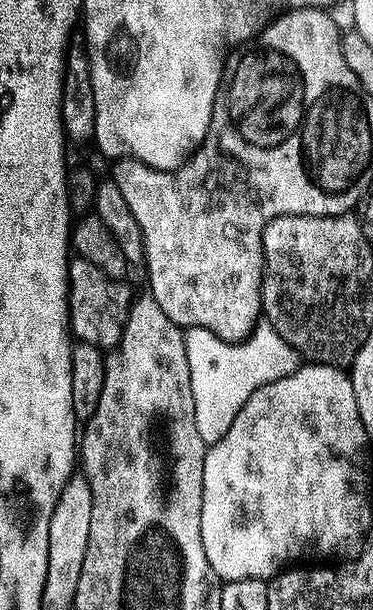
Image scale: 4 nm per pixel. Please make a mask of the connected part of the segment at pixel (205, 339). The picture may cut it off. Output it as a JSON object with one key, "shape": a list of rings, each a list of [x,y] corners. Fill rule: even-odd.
{"shape":[[[264,319],[258,321],[252,333],[244,341],[224,341],[211,331],[196,325],[184,330],[187,347],[187,367],[191,367],[191,395],[195,398],[195,427],[199,431],[199,439],[203,439],[206,447],[219,443],[223,435],[227,435],[227,427],[235,423],[235,415],[251,399],[251,395],[259,387],[267,383],[275,383],[287,375],[291,375],[302,364],[301,354],[296,353],[285,339]]]}

